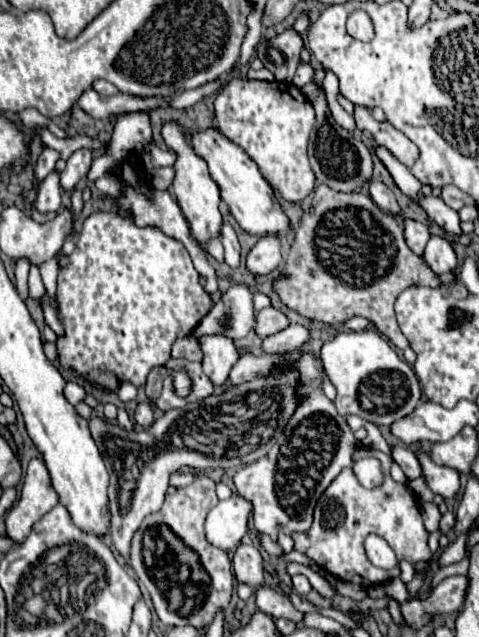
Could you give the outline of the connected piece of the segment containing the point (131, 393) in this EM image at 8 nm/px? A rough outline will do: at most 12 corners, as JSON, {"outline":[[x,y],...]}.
{"outline":[[123,383],[117,389],[119,401],[127,403],[137,397],[137,387]]}

